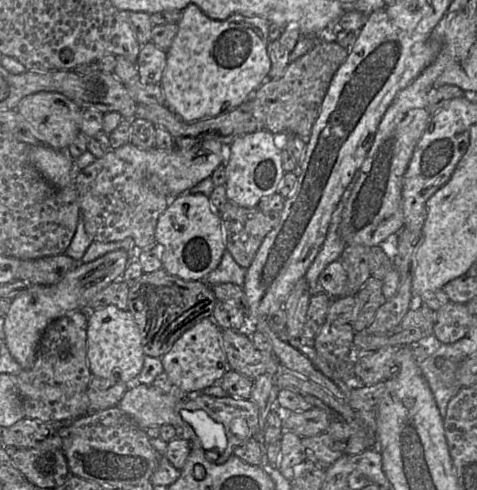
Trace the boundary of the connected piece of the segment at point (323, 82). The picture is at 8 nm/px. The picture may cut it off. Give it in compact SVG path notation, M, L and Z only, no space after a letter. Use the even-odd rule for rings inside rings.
M318 41L310 51L289 63L283 74L276 79L266 79L247 100L253 101L253 115L262 129L281 138L295 134L307 140L329 84L337 69L347 59L350 50L335 41Z

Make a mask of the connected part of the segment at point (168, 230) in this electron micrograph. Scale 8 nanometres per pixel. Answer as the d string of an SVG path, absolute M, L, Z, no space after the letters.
M202 193L171 198L160 215L155 231L162 267L171 275L185 280L204 280L221 262L226 245L221 215Z

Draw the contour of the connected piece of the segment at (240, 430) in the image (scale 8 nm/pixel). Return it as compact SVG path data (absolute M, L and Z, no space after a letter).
M189 392L189 393L187 393L185 396L186 396L186 397L185 397L184 399L180 399L180 400L178 401L177 405L176 405L176 415L177 415L177 425L178 425L178 427L175 428L175 429L176 429L176 431L177 431L177 438L186 439L186 440L190 443L191 449L192 449L193 446L194 446L194 442L193 442L193 441L194 441L194 439L196 438L196 433L195 433L193 427L191 426L191 424L189 424L189 423L186 422L185 420L183 420L183 418L182 418L182 416L181 416L181 409L184 409L184 408L187 409L187 410L192 410L192 411L193 411L193 410L202 409L202 410L204 410L213 420L215 420L215 421L217 421L217 422L219 422L219 423L221 423L221 424L223 425L223 427L224 427L224 429L225 429L226 439L227 439L227 441L229 441L229 443L227 442L226 448L223 450L223 452L222 452L221 454L215 453L218 449L213 449L212 451L208 451L208 452L207 452L208 457L211 458L211 459L214 459L213 457L215 457L215 456L222 455L222 454L226 451L228 445L233 445L233 446L234 446L234 445L241 445L241 444L245 443L247 440L249 440L250 438L254 437L254 435L255 435L255 433L256 433L256 431L257 431L257 429L258 429L258 408L257 408L256 404L255 404L252 400L250 400L250 399L242 399L242 398L234 398L234 397L231 397L231 396L215 397L215 396L210 396L210 395L201 393L201 392Z

